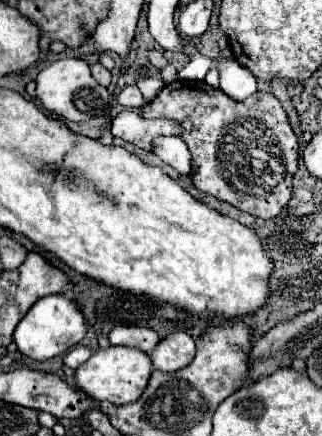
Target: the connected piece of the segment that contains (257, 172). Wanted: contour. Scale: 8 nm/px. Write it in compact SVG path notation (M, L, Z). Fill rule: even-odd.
M175 80L163 86L155 100L143 104L141 116L167 118L181 124L183 130L179 136L189 146L193 164L191 180L197 190L233 204L237 210L243 210L257 218L275 218L291 200L291 180L297 170L299 146L297 136L289 126L289 118L273 94L257 90L247 100L233 100L221 88L211 88L205 82Z

